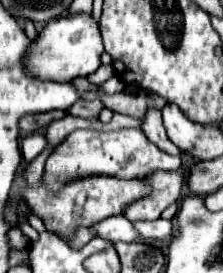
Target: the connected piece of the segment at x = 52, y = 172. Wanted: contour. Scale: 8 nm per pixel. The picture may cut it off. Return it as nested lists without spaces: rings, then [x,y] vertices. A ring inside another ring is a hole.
[[[77,129],[53,151],[53,157],[45,165],[45,185],[57,191],[65,181],[85,177],[85,175],[117,175],[123,179],[143,177],[157,169],[179,169],[183,165],[181,157],[169,155],[153,145],[141,129],[117,129],[117,131],[97,131],[97,129]]]

